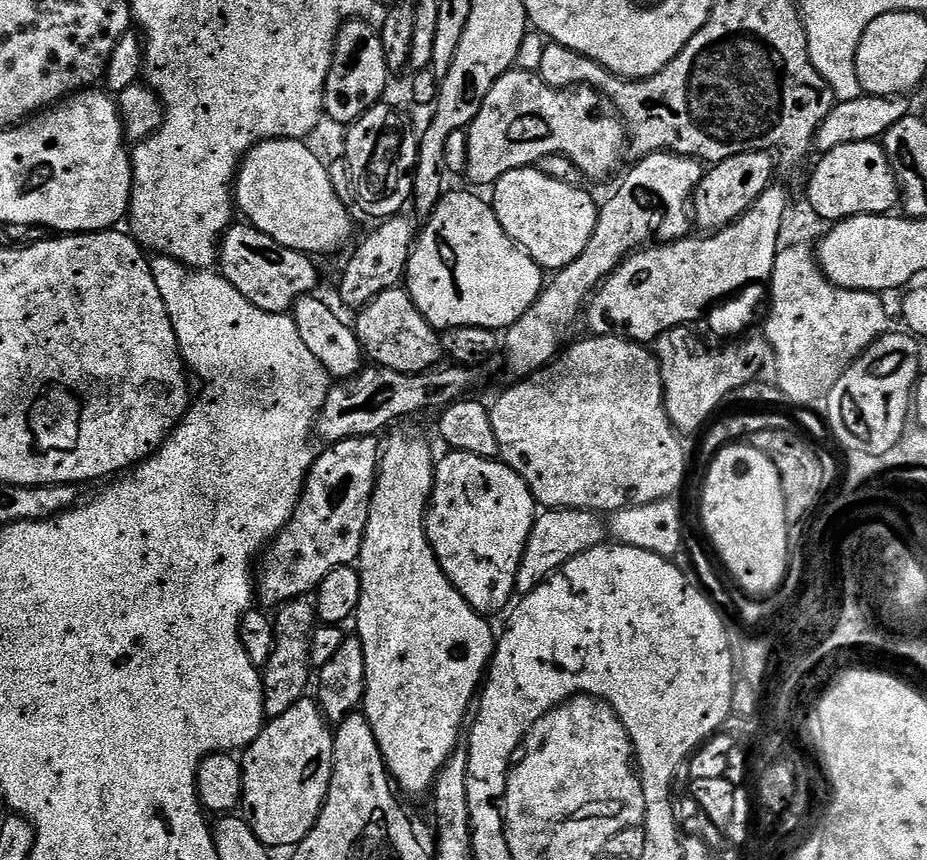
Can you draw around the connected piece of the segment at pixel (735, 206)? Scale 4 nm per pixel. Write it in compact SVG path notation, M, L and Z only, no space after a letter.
M768 150L734 154L734 158L726 158L711 165L705 171L702 182L698 182L696 193L692 195L691 215L697 229L708 234L715 234L726 225L732 224L739 216L749 212L758 197L773 183L772 171L776 164L772 161L773 153Z

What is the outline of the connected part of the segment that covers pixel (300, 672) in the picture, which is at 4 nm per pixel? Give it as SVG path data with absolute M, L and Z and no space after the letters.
M299 596L279 605L274 612L276 625L276 645L274 654L270 654L270 662L262 669L262 698L264 699L265 717L281 716L290 710L299 700L305 699L308 688L308 672L310 673L310 642L312 631L318 627L316 605L308 596Z

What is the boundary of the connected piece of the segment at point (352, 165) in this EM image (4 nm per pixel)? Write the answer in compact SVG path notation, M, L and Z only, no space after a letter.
M352 126L347 129L348 151L347 161L348 169L352 172L352 185L356 187L356 198L358 208L361 208L368 216L380 216L376 218L391 218L405 211L404 203L407 205L412 199L412 187L414 186L414 178L416 177L416 155L420 152L418 136L411 127L407 128L360 128L364 126Z

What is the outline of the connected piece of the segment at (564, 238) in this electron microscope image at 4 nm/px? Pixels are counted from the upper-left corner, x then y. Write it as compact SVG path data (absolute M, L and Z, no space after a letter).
M529 166L502 174L490 192L490 203L502 230L541 268L565 268L586 250L598 215L597 201L592 201L588 190L566 186L566 182L542 174L539 167Z

